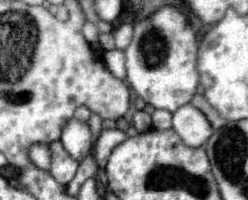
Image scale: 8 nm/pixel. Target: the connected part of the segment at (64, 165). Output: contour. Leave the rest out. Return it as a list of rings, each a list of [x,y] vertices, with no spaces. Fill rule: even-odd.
[[[54,141],[52,145],[50,145],[50,149],[52,149],[52,153],[54,153],[54,161],[52,161],[52,175],[58,179],[62,179],[62,177],[68,177],[66,181],[72,181],[74,177],[72,175],[76,175],[76,169],[78,169],[78,163],[64,151],[64,147],[58,143],[58,141]]]

